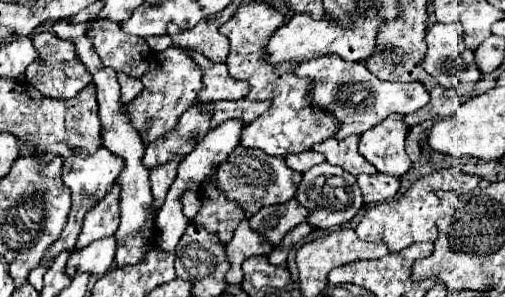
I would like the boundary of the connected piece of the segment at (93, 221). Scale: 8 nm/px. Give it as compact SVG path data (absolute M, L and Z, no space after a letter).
M118 183L112 187L112 191L94 207L86 213L82 231L78 235L78 249L84 249L96 239L104 239L116 233L118 229L118 195L120 187Z

